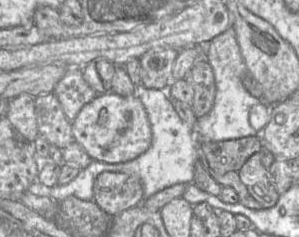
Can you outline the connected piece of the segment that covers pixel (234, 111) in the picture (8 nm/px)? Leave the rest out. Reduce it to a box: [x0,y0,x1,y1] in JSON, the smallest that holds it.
[198,27,262,142]

